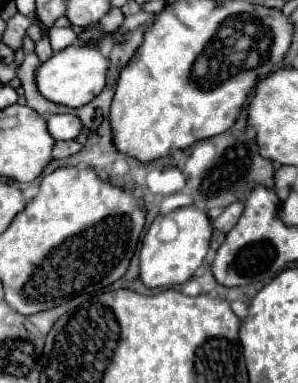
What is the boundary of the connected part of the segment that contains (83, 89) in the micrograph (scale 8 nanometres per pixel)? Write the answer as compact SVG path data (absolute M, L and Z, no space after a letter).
M70 45L62 51L56 51L50 59L40 63L36 71L36 87L52 103L68 105L68 107L82 107L90 103L104 89L106 71L108 71L108 61L100 53L100 49Z

